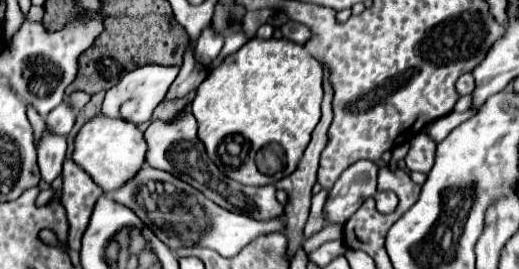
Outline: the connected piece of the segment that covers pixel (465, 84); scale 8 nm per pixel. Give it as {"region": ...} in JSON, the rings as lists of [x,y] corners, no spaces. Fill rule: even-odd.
{"region":[[[471,73],[461,75],[461,77],[457,79],[457,83],[455,83],[455,89],[457,89],[459,95],[469,95],[469,93],[473,91],[473,87],[475,87],[475,83],[473,83],[473,75],[471,75]]]}

